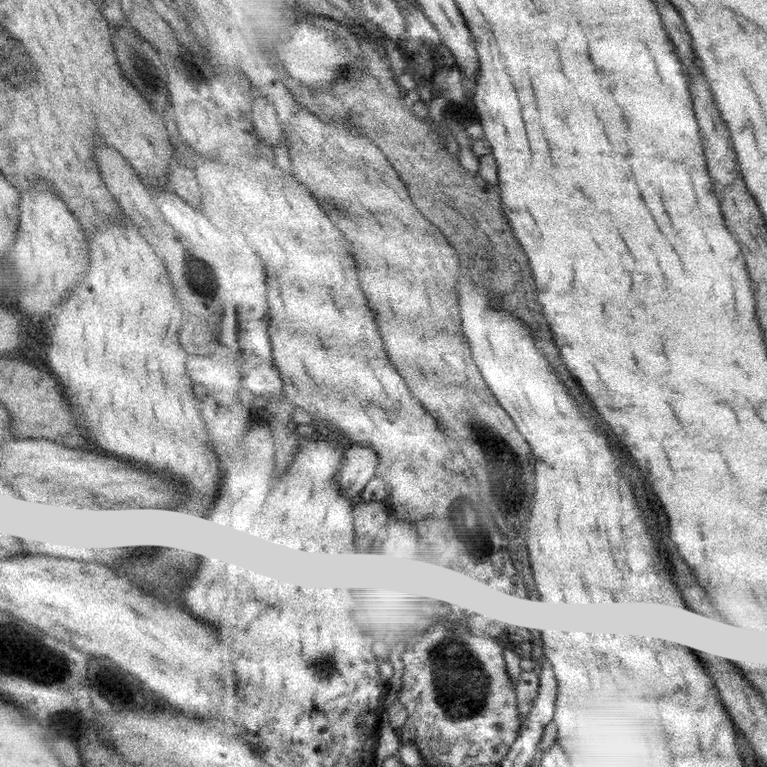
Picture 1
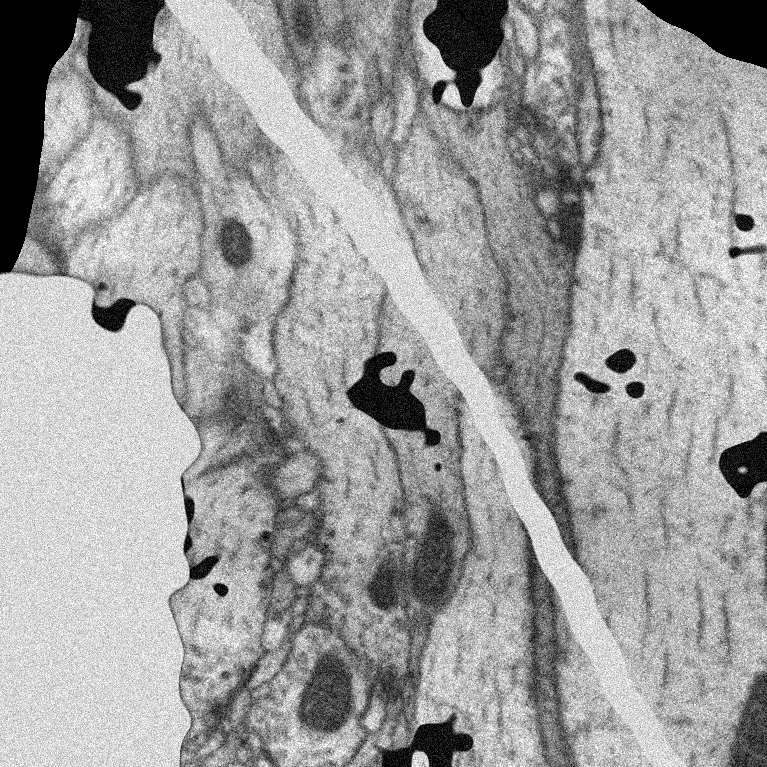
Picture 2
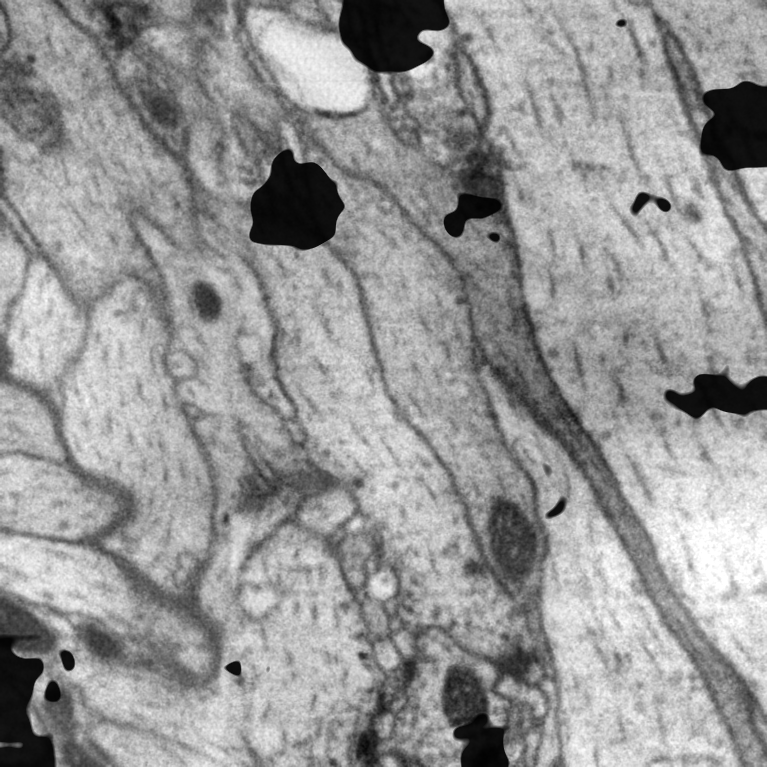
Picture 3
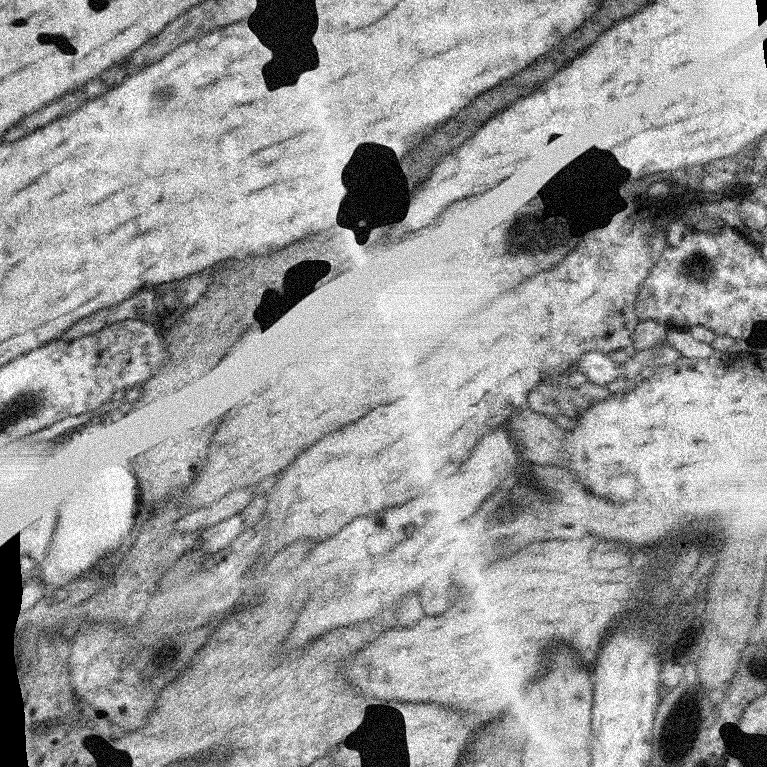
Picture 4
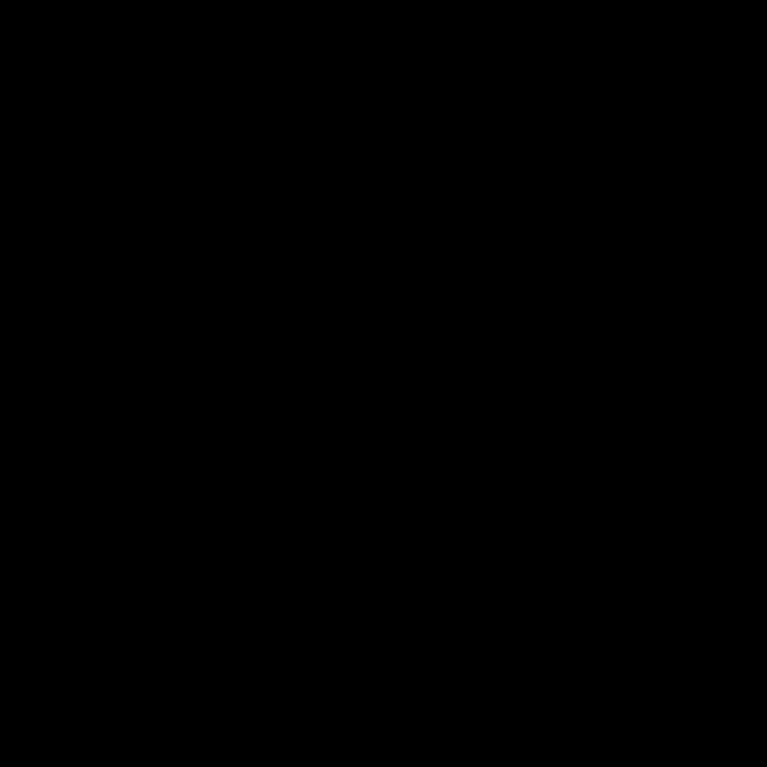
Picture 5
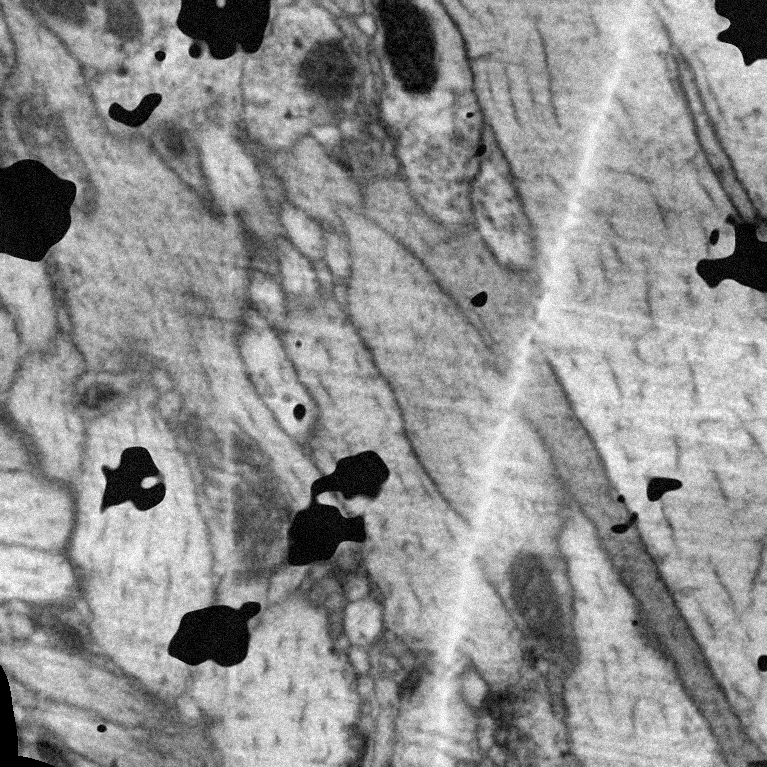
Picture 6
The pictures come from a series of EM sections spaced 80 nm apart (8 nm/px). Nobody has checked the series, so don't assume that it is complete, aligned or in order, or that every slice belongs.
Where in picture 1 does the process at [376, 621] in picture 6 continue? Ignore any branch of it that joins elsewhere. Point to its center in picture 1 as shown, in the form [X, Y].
[400, 546]

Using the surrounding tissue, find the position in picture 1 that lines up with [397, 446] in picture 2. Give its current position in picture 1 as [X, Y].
[428, 403]

